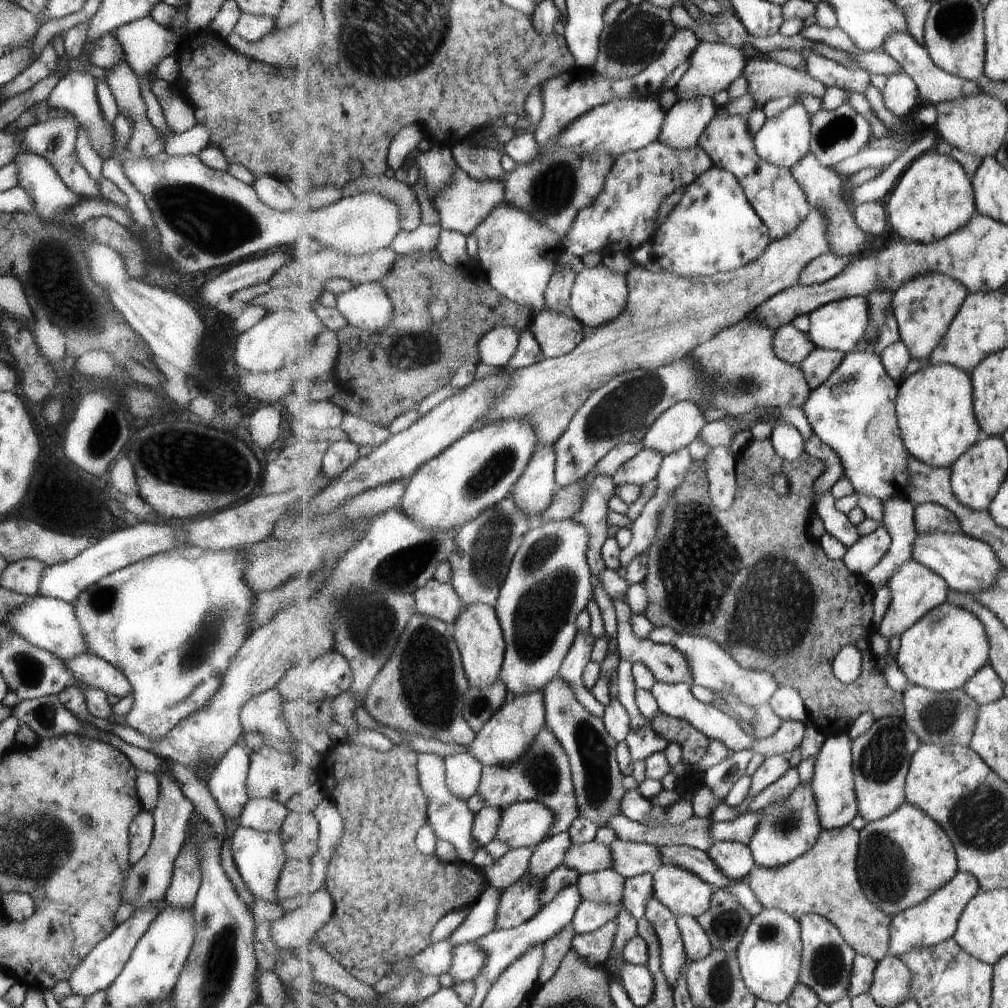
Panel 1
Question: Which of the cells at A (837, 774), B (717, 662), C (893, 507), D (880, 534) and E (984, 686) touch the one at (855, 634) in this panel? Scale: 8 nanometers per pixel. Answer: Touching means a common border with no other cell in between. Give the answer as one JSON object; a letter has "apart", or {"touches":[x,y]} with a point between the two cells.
{"A":{"touches":[835,734]},"B":{"touches":[722,649]},"C":{"touches":[870,583]},"D":{"touches":[851,570]},"E":"apart"}

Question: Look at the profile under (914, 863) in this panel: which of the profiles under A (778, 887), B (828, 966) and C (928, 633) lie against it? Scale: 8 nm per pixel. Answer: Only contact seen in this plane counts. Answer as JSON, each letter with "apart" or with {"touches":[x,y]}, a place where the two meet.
{"A":{"touches":[862,885]},"B":"apart","C":"apart"}

